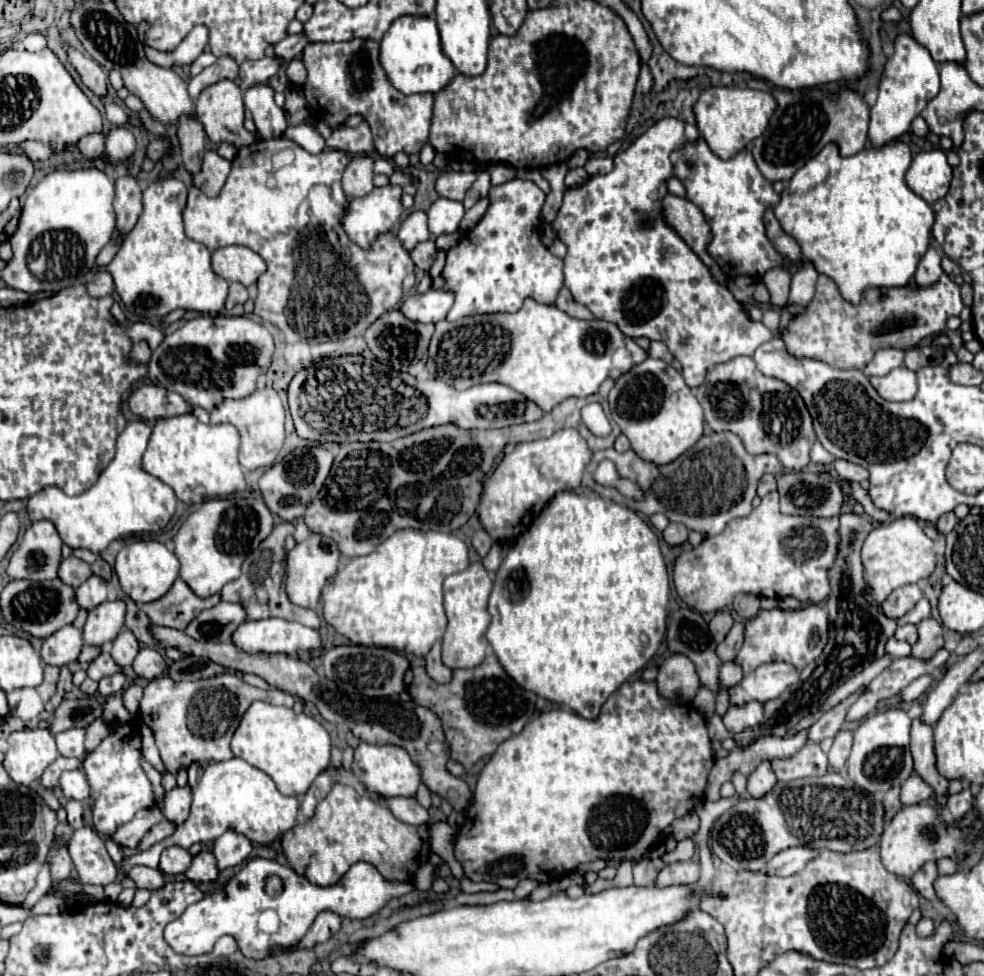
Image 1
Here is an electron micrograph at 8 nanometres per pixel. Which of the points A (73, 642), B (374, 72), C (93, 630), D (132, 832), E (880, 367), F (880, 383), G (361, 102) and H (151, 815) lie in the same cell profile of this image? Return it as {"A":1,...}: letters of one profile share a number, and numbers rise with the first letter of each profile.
{"A":1,"B":2,"C":3,"D":4,"E":5,"F":6,"G":2,"H":4}

